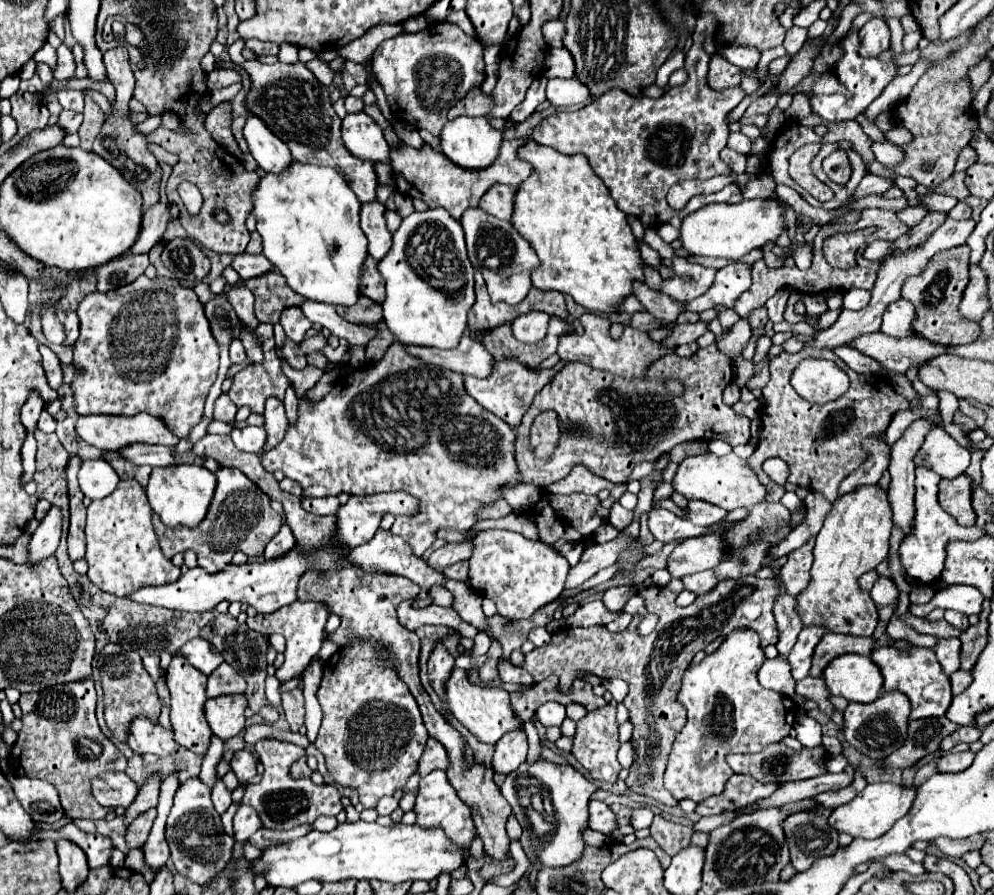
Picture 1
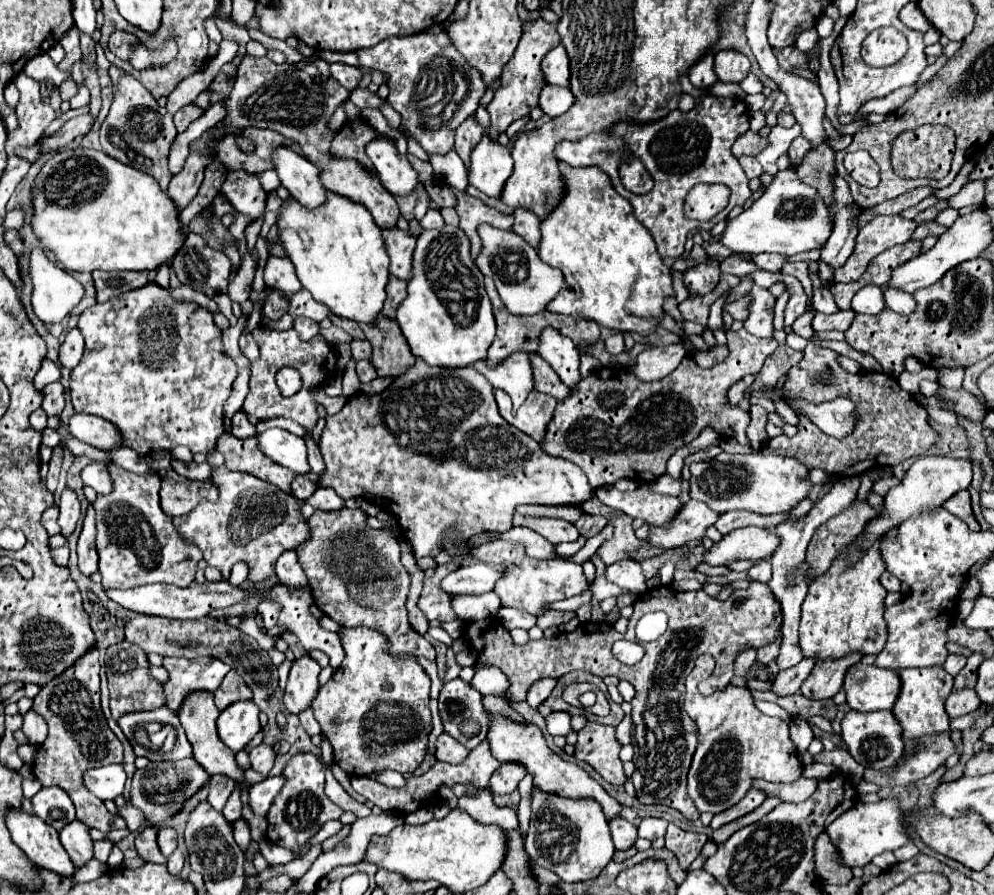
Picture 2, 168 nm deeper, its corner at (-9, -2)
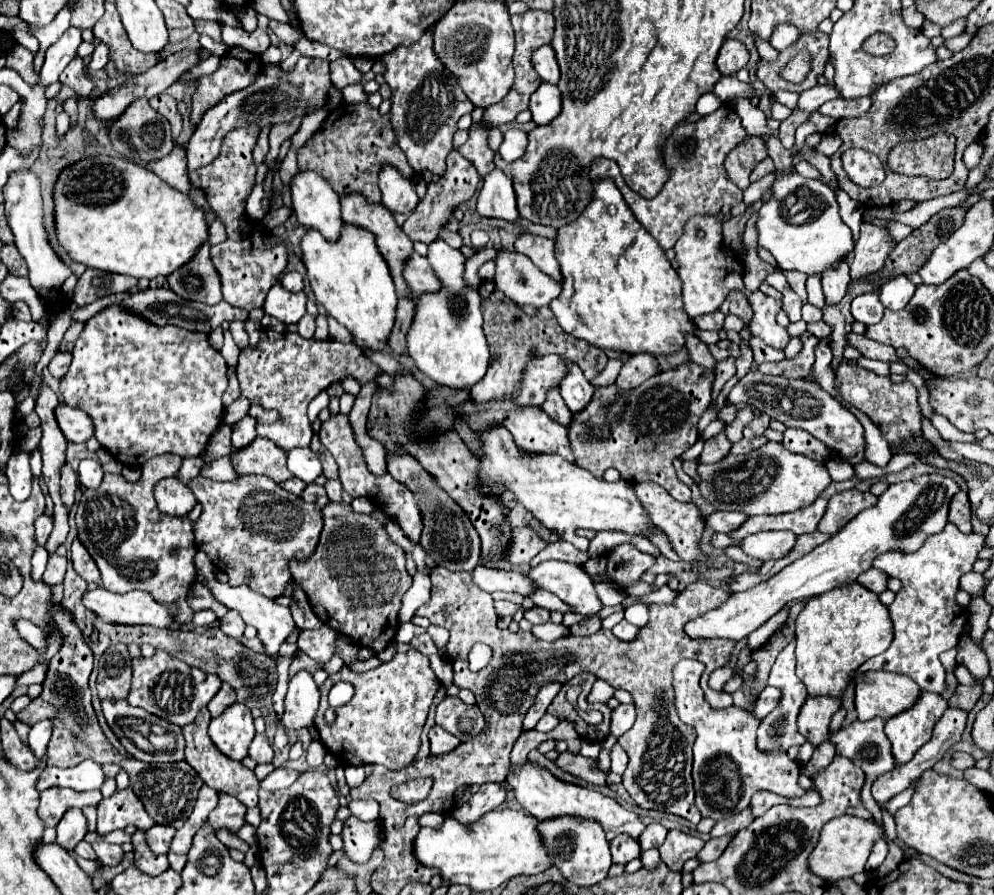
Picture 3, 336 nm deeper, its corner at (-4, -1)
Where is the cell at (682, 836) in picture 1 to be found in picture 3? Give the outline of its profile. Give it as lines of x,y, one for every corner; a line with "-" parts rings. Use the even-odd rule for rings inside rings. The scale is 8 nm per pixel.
670,830
666,836
666,842
658,850
660,850
660,858
670,870
682,872
682,864
688,858
694,858
702,850
702,846
704,846
702,838
690,836
680,830

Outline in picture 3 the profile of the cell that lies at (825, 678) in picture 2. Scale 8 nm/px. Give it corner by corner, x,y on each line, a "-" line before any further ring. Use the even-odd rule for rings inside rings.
810,698
802,704
802,710
798,714
798,730
818,746
828,738
828,724
830,716
840,708
838,698

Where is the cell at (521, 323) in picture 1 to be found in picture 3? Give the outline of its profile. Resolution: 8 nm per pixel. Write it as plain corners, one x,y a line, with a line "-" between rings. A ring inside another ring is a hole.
562,358
562,364
566,366
566,378
562,378
560,394
572,412
580,412
590,402
594,386
584,378
582,370
578,370
574,362
566,362
566,358

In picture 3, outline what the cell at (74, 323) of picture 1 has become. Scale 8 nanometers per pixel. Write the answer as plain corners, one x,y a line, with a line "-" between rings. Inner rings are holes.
60,350
60,352
52,358
52,362
48,364
48,370
50,370
50,374
52,374
52,376
62,378
62,376
66,374
66,370
68,370
70,362
72,362
72,354
70,354
70,352
62,352
62,350

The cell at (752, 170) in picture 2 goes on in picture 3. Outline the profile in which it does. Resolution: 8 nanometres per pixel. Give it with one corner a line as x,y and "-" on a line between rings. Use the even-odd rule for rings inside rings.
764,158
762,162
758,162
758,166
752,170
752,174
750,174
750,180
752,182
756,182
756,180
760,180
762,176
766,176
768,172
772,172
774,170
774,162
770,160
770,158

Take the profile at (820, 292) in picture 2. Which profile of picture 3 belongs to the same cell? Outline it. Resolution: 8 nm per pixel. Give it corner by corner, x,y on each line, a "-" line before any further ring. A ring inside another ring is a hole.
806,302
806,304
802,306
802,320
804,320
804,322
816,322
816,320
822,320
822,310
816,308
816,306
812,306
810,302

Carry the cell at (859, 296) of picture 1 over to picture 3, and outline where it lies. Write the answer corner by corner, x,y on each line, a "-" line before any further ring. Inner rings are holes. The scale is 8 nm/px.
870,292
870,294
856,296
852,300
850,312
862,324
876,324
876,322
880,322
880,318
884,314
884,306
880,304
878,294
876,292

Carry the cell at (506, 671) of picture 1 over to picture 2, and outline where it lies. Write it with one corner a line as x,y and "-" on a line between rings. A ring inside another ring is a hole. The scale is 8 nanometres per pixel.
541,679
539,683
535,683
535,687
531,687
531,691
527,693
529,707
537,709
551,695
551,691
555,689
555,685
557,685
557,679

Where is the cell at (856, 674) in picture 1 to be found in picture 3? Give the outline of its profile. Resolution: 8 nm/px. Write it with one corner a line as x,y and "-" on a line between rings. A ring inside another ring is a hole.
882,670
870,674
858,672
854,684
854,706
862,722
874,716
888,720
910,708
920,694
920,686
910,678

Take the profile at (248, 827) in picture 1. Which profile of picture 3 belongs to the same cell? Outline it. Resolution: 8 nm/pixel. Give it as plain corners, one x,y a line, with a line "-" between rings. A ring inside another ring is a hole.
276,768
272,774
268,774
262,782
260,788
262,790
278,790
278,788
286,788
296,780
298,772
296,770
288,770
288,768

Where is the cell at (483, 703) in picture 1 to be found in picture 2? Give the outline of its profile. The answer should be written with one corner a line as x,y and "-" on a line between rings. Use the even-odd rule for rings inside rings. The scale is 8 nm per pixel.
489,713
489,719
491,719
491,733
487,733
487,739
491,745
491,753
497,761
523,765
527,773
533,775
533,787
539,791
569,797
569,799
593,799
605,809
607,821
621,817
621,805
595,779
591,779
581,767
577,767
575,763
563,761
559,755
555,755
547,747
543,733
535,725
529,725
529,723
519,725
501,715
491,715
491,713

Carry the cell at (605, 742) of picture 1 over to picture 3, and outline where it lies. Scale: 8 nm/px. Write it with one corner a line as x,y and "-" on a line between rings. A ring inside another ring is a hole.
570,750
562,752
556,760
556,764
568,772
572,772
574,776
580,776
584,778
586,782
592,782
592,784
604,784
606,778
608,778
608,772
600,770
598,768
598,760
592,760
592,758
586,758
582,754
572,754

